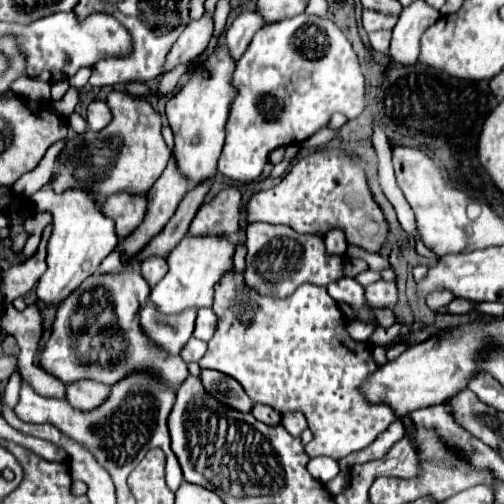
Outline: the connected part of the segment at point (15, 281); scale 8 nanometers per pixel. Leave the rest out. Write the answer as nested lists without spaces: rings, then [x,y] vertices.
[[[47,225],[47,229],[43,231],[43,239],[41,245],[37,249],[37,253],[17,265],[13,265],[9,271],[3,273],[3,281],[1,281],[1,291],[5,295],[5,299],[17,299],[23,297],[25,293],[29,293],[37,281],[41,279],[41,275],[47,271],[45,265],[45,245],[47,245],[47,235],[51,233],[51,225]]]

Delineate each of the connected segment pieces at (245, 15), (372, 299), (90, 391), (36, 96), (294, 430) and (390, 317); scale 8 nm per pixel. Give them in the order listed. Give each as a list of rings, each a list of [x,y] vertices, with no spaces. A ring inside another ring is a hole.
[[[257,7],[253,9],[245,9],[241,15],[237,15],[231,23],[231,27],[225,33],[225,41],[231,47],[231,55],[235,55],[235,59],[239,59],[243,55],[243,51],[247,49],[247,45],[251,43],[255,31],[259,31],[265,25],[263,15],[257,11]]]
[[[379,279],[365,287],[365,299],[371,307],[391,307],[397,303],[397,283]]]
[[[79,379],[65,385],[65,399],[81,411],[87,411],[91,407],[97,407],[97,403],[103,403],[107,397],[109,387],[105,383],[99,383],[95,379]]]
[[[21,79],[11,89],[17,95],[23,95],[25,99],[33,99],[33,101],[49,101],[51,99],[51,85],[39,83],[35,79]]]
[[[295,413],[295,415],[285,415],[285,417],[281,419],[281,425],[283,425],[293,437],[299,437],[299,435],[307,429],[307,421],[305,421],[303,415],[299,415],[299,413]]]
[[[389,308],[371,309],[379,323],[384,328],[388,328],[396,322],[393,311]]]

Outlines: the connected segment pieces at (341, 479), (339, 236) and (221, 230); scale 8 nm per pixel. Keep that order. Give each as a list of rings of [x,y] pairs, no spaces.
[[[339,473],[335,479],[331,479],[331,483],[327,483],[327,489],[331,495],[339,495],[343,491],[343,487],[347,487],[347,475]]]
[[[335,227],[333,231],[329,229],[329,231],[325,233],[325,247],[327,247],[329,253],[341,253],[341,255],[345,255],[345,251],[347,251],[345,235],[343,235],[337,227]]]
[[[235,187],[223,189],[211,203],[203,203],[189,225],[187,237],[225,237],[235,241],[239,229],[239,201],[241,193]]]

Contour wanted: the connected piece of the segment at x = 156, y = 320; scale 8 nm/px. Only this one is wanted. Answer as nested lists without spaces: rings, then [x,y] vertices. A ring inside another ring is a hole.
[[[149,303],[141,309],[139,321],[143,333],[159,347],[163,347],[171,355],[179,355],[183,345],[191,339],[193,335],[193,325],[195,325],[195,315],[197,311],[185,311],[183,315],[177,317],[165,317],[155,311]]]

